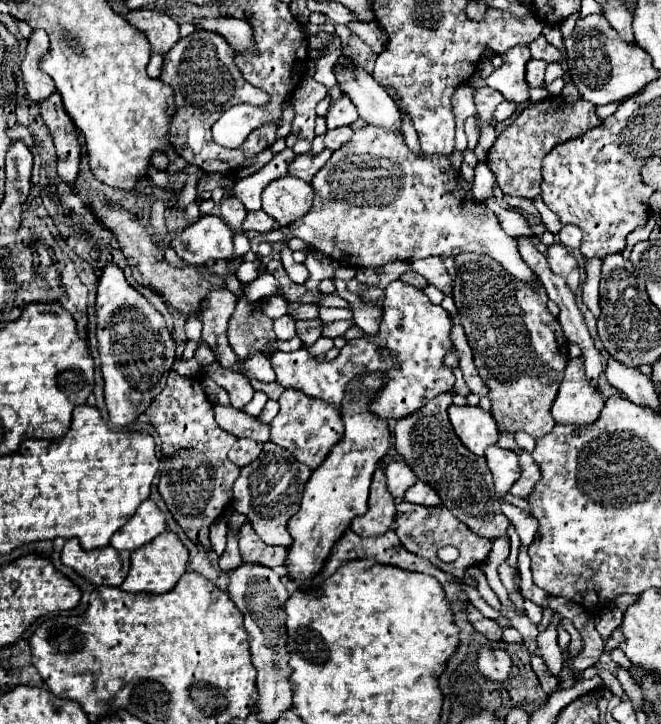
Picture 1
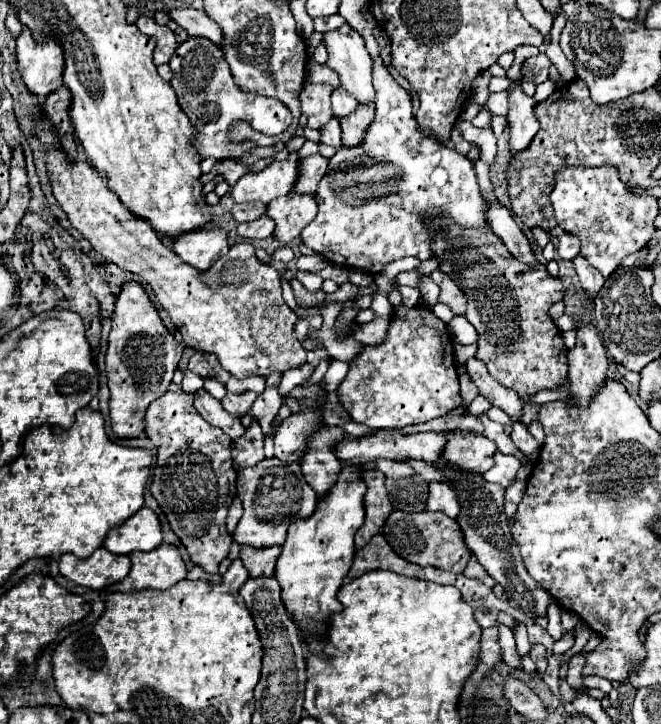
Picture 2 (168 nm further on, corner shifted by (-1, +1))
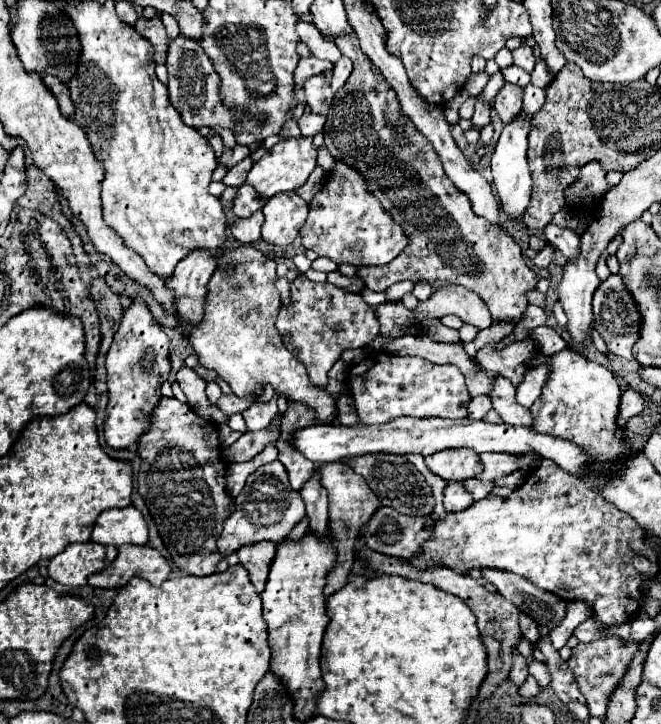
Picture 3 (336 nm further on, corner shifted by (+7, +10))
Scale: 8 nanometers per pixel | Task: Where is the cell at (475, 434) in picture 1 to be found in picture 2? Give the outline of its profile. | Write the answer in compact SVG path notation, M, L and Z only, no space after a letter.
M449 430L447 438L449 438L447 448L445 448L447 462L463 470L475 470L481 474L493 466L493 454L497 446L487 436L479 432Z

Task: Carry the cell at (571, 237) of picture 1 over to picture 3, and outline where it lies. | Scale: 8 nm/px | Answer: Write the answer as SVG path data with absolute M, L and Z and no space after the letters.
M547 245L543 251L537 253L537 257L533 259L533 265L539 267L539 269L547 269L551 259L553 259L553 253L555 253L555 249L551 249L551 245Z

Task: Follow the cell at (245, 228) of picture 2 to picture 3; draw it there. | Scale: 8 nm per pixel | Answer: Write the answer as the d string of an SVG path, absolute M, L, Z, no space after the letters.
M259 211L259 213L255 213L255 217L237 219L229 227L229 231L239 243L253 243L253 241L261 239L261 225L263 225L263 213Z

